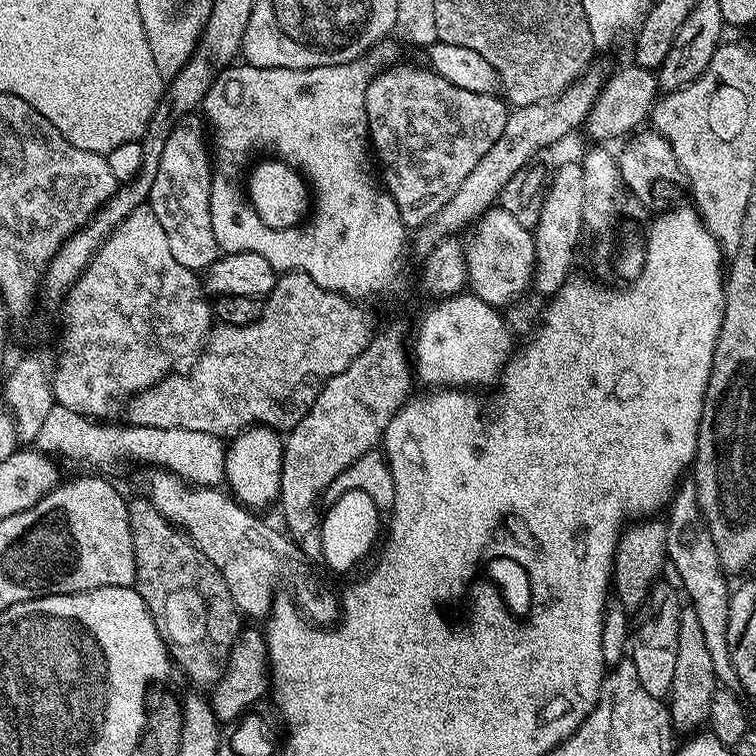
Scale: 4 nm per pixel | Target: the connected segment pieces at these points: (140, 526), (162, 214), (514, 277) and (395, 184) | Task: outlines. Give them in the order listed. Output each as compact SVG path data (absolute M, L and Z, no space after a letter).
M147 498L139 499L133 499L128 506L128 521L136 563L135 590L142 602L146 602L146 610L150 610L154 626L165 645L175 655L177 652L184 659L180 664L181 670L196 684L216 684L226 670L230 650L242 627L242 617L234 606L234 598L230 598L230 586L226 586L226 578L222 578L218 566L214 566L214 562L210 562L210 558L206 558L206 554L198 550L198 546L183 530L175 528L169 520L162 518L162 514L154 510Z
M196 114L183 116L178 126L174 126L162 150L147 207L152 209L154 218L162 222L162 230L166 230L174 259L197 274L207 270L222 255L218 238L214 238L214 230L210 226L211 185L212 158L210 144L206 139L205 121Z
M499 206L489 208L479 218L474 230L476 237L466 244L467 287L471 295L482 298L482 302L494 308L511 306L532 288L532 275L536 269L536 237Z
M428 66L400 67L372 78L366 90L366 118L383 187L394 198L404 227L415 230L458 194L458 186L498 142L510 108L499 95L462 90Z

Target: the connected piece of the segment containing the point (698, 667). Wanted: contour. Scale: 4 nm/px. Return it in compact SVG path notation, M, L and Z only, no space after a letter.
M690 606L685 607L680 613L678 622L678 655L676 655L674 682L670 693L672 726L677 733L695 733L707 721L710 714L710 698L714 698L717 687L718 681L710 659L710 649L707 648L706 638L702 635L698 614L694 614Z

